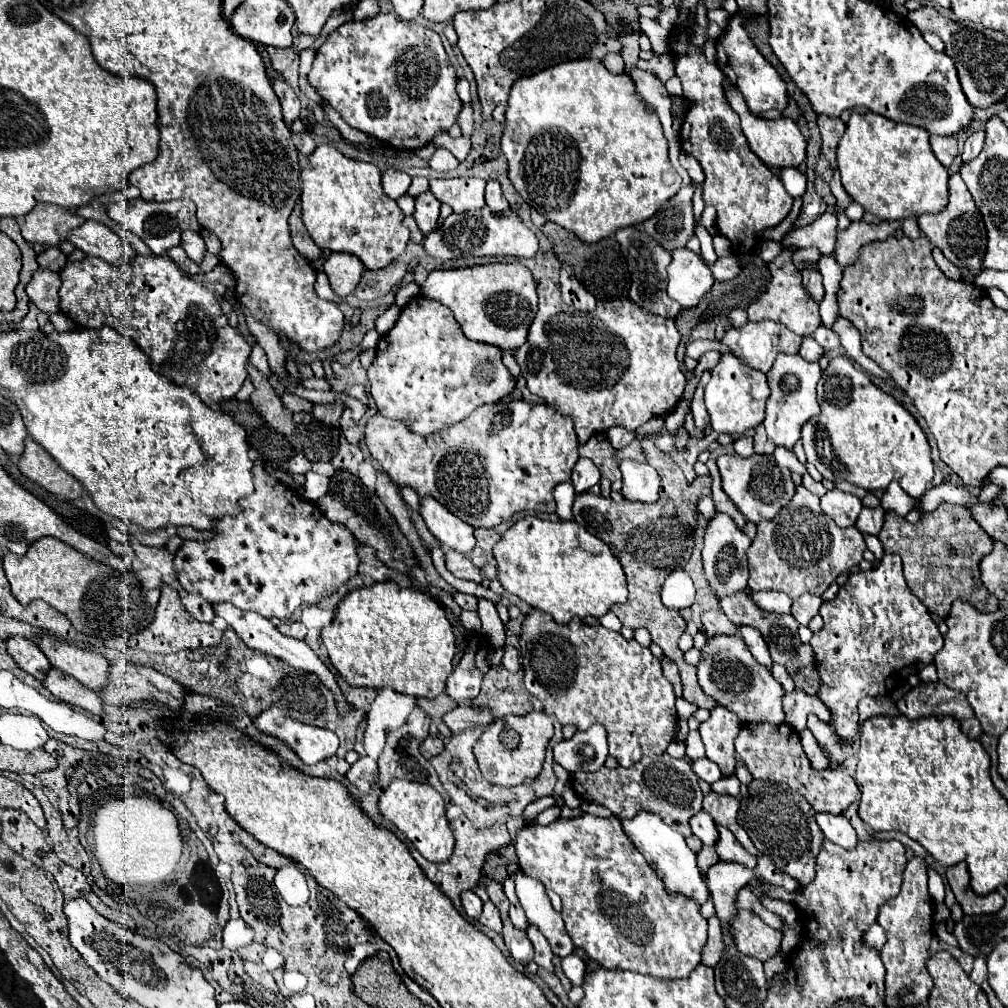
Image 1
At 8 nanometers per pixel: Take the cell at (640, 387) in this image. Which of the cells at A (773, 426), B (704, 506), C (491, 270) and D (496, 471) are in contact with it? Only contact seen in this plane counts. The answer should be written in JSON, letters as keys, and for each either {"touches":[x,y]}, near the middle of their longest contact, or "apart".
{"A":"apart","B":"apart","C":{"touches":[532,320]},"D":{"touches":[564,415]}}

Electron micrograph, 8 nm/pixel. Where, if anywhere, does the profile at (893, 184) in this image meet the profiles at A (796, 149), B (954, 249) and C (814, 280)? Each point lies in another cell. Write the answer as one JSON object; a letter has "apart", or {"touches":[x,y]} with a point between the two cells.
{"A":"apart","B":{"touches":[943,207]},"C":"apart"}

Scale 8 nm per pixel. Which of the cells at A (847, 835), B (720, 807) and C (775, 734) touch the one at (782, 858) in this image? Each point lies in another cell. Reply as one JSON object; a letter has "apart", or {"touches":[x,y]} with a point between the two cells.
{"A":{"touches":[818,826]},"B":{"touches":[744,829]},"C":{"touches":[790,787]}}

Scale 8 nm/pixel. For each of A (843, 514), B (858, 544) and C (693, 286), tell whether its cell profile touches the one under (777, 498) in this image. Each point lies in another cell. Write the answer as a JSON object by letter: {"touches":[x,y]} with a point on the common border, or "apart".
{"A":"apart","B":{"touches":[780,510]},"C":"apart"}

